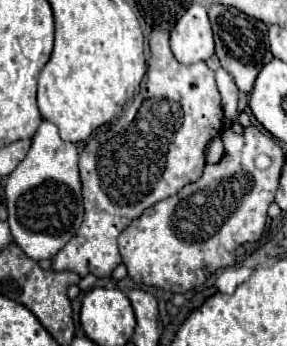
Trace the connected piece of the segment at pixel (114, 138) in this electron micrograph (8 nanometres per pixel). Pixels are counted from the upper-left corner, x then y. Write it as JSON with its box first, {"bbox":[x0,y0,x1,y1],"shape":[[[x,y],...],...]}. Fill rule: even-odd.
{"bbox":[51,29,223,277],"shape":[[[155,29],[149,37],[149,49],[151,57],[147,67],[147,83],[143,85],[141,93],[107,131],[91,135],[79,155],[85,215],[77,235],[55,255],[51,265],[53,271],[73,271],[81,277],[85,277],[87,273],[93,273],[97,277],[109,277],[113,269],[121,263],[117,247],[117,237],[121,235],[121,231],[157,201],[163,201],[181,191],[181,187],[185,187],[187,183],[197,181],[205,167],[205,151],[209,141],[219,137],[223,131],[223,107],[215,83],[215,73],[203,61],[193,65],[177,63],[169,49],[167,31]]]}

